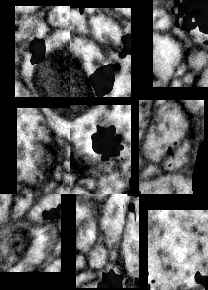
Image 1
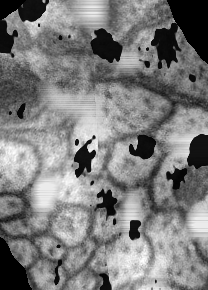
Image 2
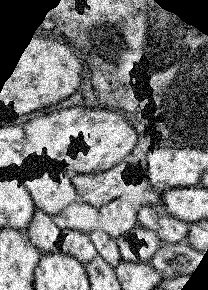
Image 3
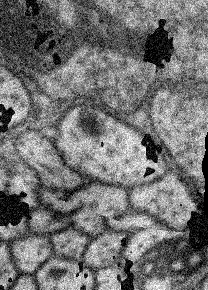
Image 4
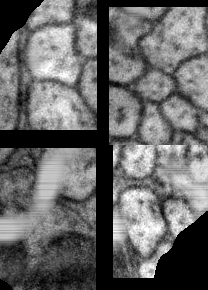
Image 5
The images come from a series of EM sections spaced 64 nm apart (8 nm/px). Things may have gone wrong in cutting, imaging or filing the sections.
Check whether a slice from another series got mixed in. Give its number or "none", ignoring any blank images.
1

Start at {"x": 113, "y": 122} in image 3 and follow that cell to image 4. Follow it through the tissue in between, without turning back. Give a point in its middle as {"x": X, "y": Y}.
{"x": 96, "y": 145}

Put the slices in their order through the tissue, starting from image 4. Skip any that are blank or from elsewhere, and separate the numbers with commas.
4, 2, 5, 3

